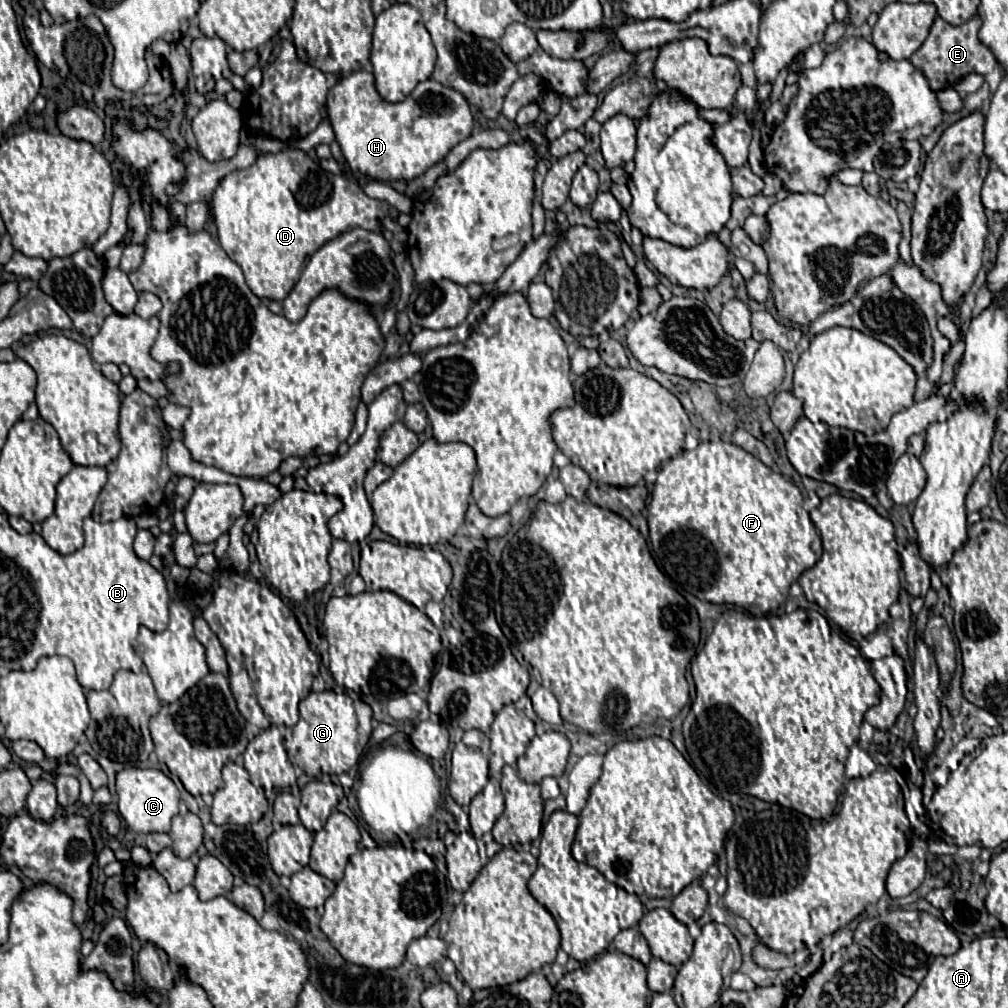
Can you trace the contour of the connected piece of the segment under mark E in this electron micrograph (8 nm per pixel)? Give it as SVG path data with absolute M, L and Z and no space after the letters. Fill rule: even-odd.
M940 16L934 20L926 42L912 54L914 66L918 66L926 74L932 90L938 92L938 90L942 90L946 86L954 86L964 76L968 76L972 72L986 76L988 72L994 70L994 66L996 66L994 54L986 46L982 46L982 42L978 40L980 26L982 26L980 16L970 18L962 26L952 26L946 20L942 20Z

